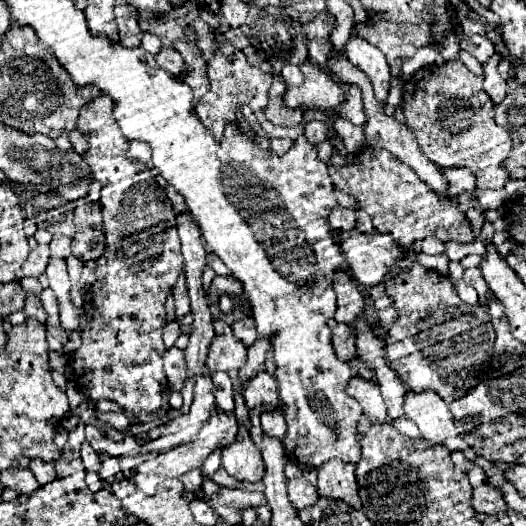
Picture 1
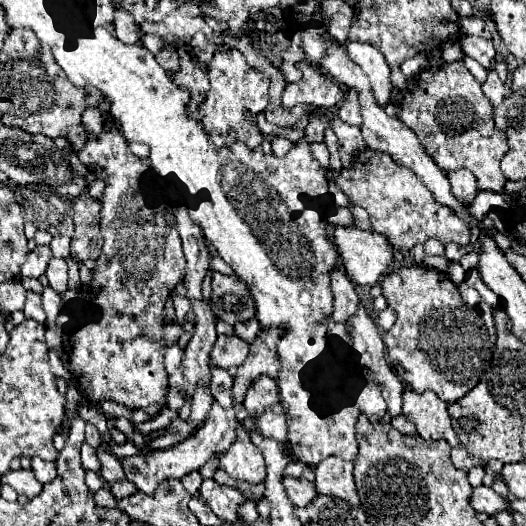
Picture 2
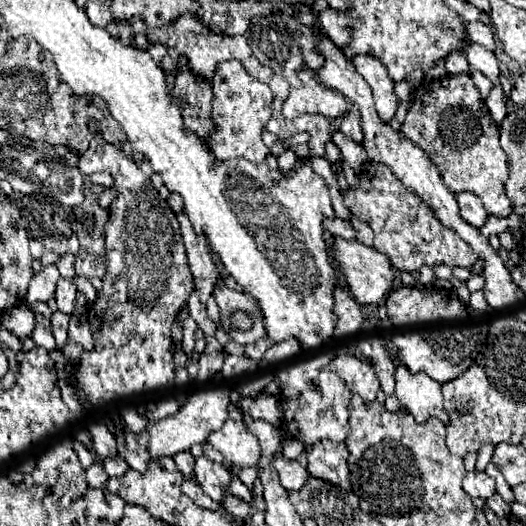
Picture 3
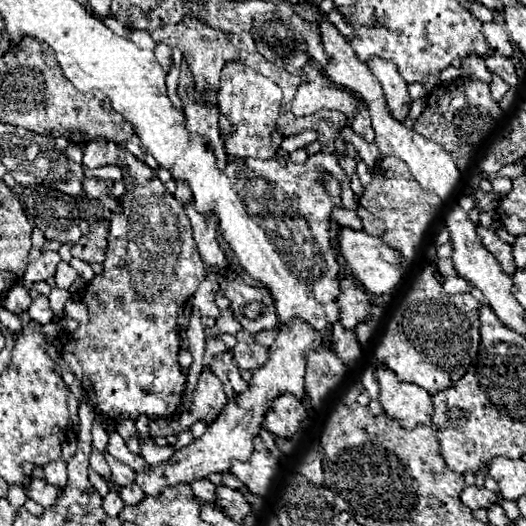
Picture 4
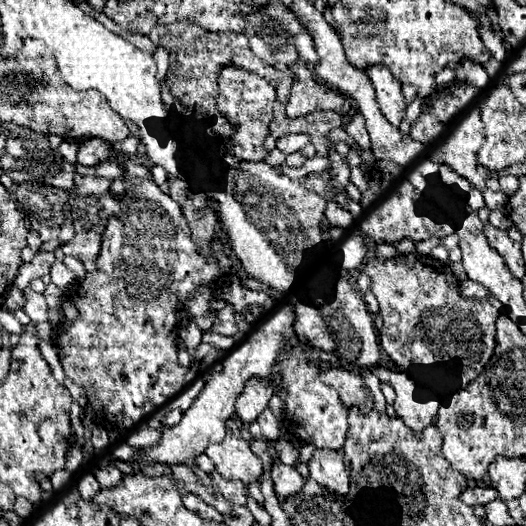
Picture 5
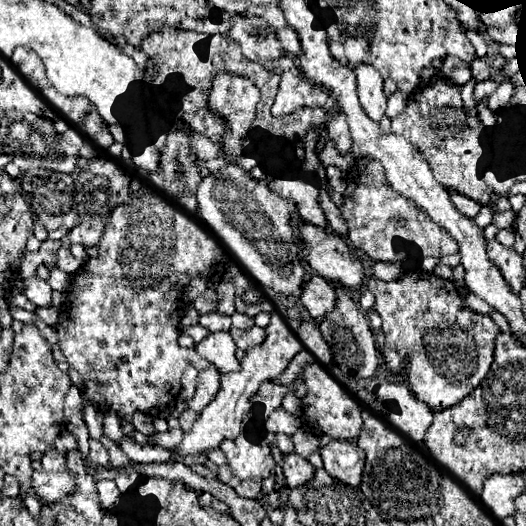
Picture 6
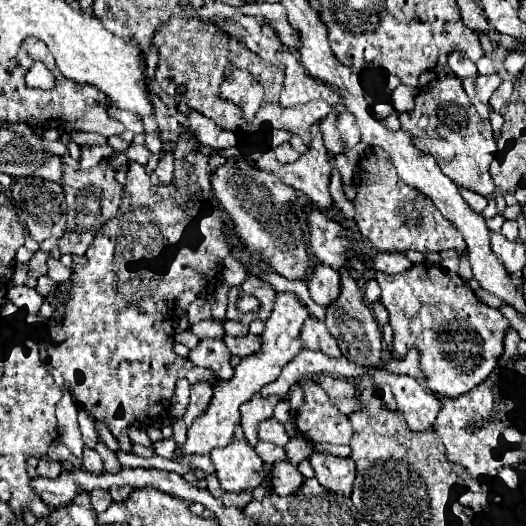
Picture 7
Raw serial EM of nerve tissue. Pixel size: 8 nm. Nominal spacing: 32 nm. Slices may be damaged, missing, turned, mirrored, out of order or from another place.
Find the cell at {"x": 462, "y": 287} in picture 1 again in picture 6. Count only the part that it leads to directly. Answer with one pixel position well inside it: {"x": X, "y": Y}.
{"x": 473, "y": 303}

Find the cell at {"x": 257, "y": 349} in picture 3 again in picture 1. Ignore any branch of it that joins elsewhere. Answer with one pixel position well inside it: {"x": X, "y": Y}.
{"x": 245, "y": 332}

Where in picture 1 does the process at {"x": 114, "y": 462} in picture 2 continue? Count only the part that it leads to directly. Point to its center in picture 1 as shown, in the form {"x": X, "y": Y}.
{"x": 111, "y": 472}

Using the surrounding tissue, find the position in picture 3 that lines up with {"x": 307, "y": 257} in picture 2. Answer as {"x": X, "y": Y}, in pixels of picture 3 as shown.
{"x": 313, "y": 274}

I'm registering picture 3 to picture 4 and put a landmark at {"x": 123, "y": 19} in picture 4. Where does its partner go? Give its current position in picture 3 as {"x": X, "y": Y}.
{"x": 120, "y": 21}

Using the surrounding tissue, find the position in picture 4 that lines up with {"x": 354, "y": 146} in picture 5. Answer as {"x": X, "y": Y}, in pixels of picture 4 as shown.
{"x": 359, "y": 144}

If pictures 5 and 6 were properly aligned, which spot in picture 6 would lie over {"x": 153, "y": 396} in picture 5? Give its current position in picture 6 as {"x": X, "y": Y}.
{"x": 152, "y": 378}

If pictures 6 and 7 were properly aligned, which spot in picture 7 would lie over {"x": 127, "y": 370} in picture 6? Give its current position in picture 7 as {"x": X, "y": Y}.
{"x": 119, "y": 379}

